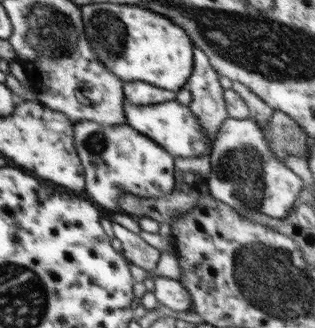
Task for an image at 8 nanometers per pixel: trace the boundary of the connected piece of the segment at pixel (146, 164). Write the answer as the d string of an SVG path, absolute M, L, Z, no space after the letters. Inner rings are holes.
M91 121L75 123L74 145L84 168L87 194L111 214L123 213L117 201L125 193L157 199L173 191L176 157L127 124L101 127Z

